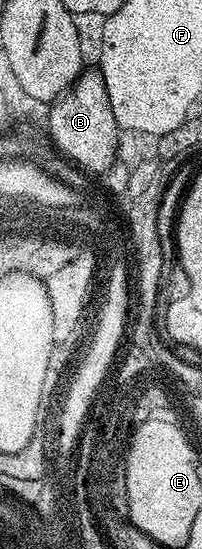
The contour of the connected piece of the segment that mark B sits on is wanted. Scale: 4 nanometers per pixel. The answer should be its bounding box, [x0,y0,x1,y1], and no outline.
[49,69,120,175]

